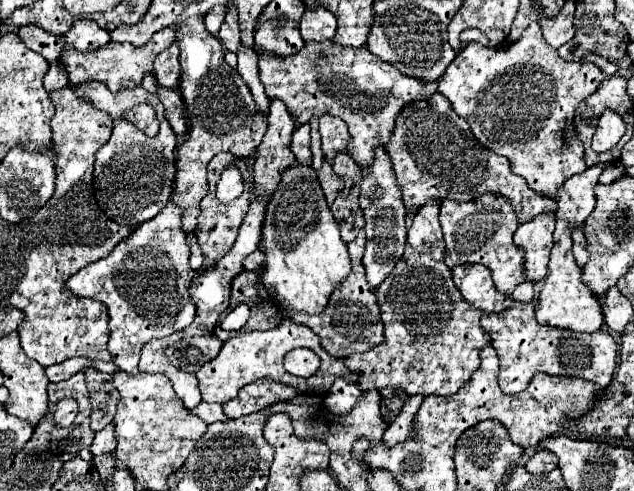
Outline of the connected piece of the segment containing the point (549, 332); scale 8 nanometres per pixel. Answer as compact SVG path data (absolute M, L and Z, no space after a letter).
M514 302L504 314L484 314L482 328L490 334L492 346L500 358L498 384L502 392L516 394L528 386L536 372L562 374L582 380L590 380L598 386L608 386L616 368L616 342L608 332L580 334L564 328L542 326L534 318L534 306L530 302Z

